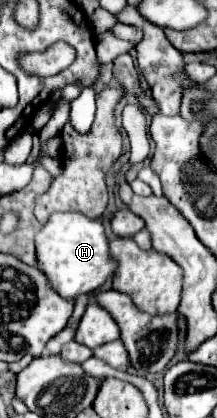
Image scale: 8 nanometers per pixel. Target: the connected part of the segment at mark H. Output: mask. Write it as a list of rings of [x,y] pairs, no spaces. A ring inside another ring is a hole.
[[[58,212],[50,216],[46,226],[36,236],[38,268],[46,272],[50,286],[64,298],[76,298],[98,290],[118,268],[110,254],[108,238],[100,220],[88,218],[82,212]]]

